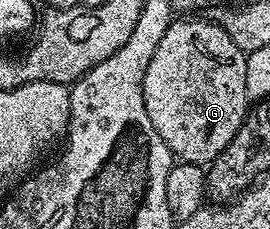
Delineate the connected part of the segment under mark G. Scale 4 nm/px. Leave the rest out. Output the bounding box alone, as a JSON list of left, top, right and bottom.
[142,19,248,166]

